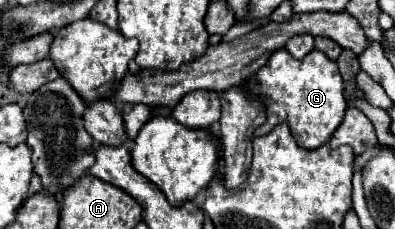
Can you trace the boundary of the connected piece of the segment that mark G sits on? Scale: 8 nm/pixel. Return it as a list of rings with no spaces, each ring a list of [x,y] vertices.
[[[285,49],[273,53],[269,61],[247,81],[247,87],[261,95],[267,107],[267,121],[255,131],[255,137],[265,137],[277,123],[287,123],[293,139],[303,149],[317,149],[329,141],[341,125],[347,103],[343,97],[343,79],[337,63],[313,49],[305,59],[291,57]]]

